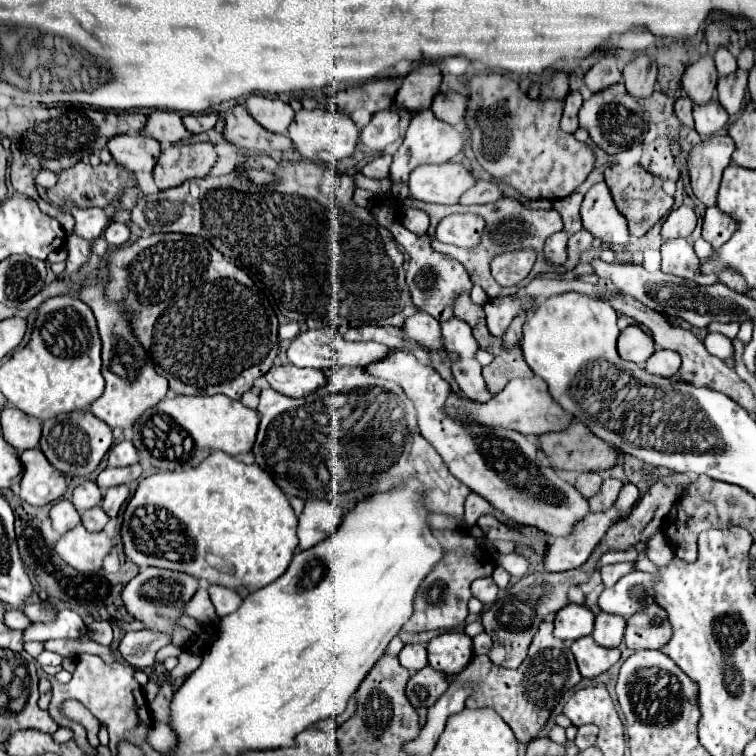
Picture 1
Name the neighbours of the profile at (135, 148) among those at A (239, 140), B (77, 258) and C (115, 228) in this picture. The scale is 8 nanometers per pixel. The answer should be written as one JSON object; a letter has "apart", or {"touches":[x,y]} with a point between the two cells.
{"A":"apart","B":"apart","C":"apart"}

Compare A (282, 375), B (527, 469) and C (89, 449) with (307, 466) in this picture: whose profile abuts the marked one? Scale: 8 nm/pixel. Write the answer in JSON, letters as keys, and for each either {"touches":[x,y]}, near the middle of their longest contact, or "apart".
{"A":{"touches":[304,395]},"B":{"touches":[417,428]},"C":"apart"}

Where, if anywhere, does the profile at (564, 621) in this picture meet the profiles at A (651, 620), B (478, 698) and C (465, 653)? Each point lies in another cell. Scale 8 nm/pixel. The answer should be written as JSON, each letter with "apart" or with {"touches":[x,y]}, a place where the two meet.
{"A":"apart","B":{"touches":[556,635]},"C":"apart"}

